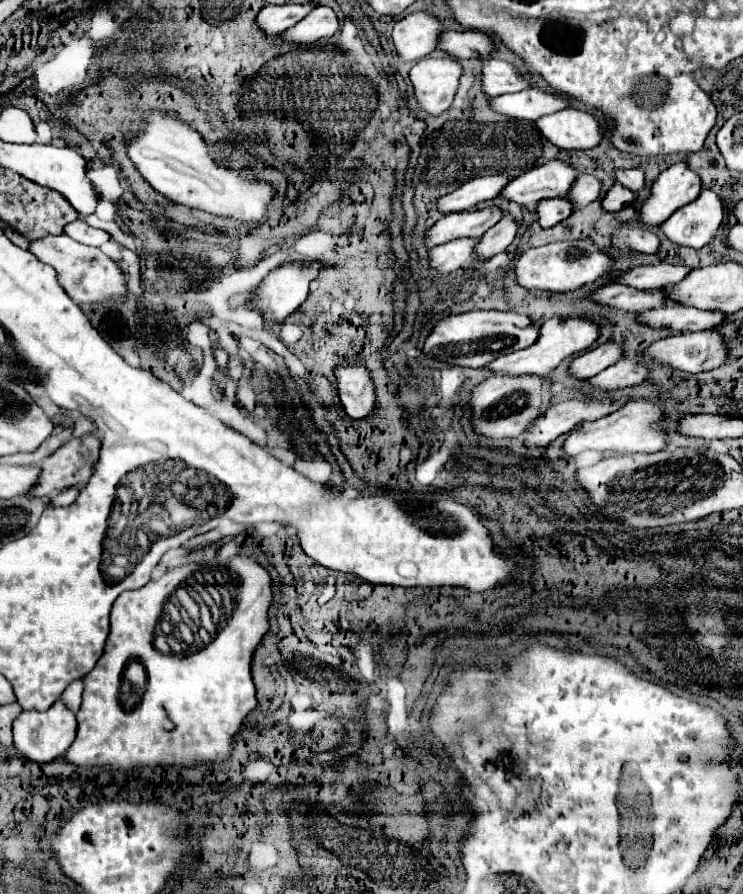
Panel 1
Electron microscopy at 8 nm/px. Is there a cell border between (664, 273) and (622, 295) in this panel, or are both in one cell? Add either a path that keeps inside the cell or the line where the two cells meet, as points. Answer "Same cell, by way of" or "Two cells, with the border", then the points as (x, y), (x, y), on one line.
Two cells, with the border (617, 281), (619, 283), (628, 286), (633, 286), (634, 288), (639, 288), (642, 290), (663, 288), (666, 291)

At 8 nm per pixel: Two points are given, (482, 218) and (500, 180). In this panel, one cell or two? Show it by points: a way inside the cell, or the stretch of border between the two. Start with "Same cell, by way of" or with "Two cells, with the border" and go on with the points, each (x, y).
Two cells, with the border (442, 214), (450, 212), (471, 211), (471, 209), (475, 209), (478, 206), (482, 206), (482, 204), (494, 202)

